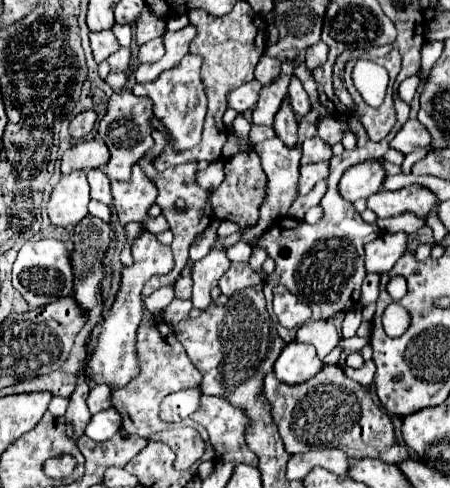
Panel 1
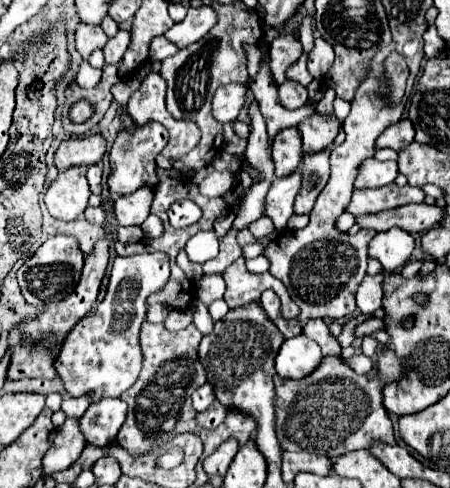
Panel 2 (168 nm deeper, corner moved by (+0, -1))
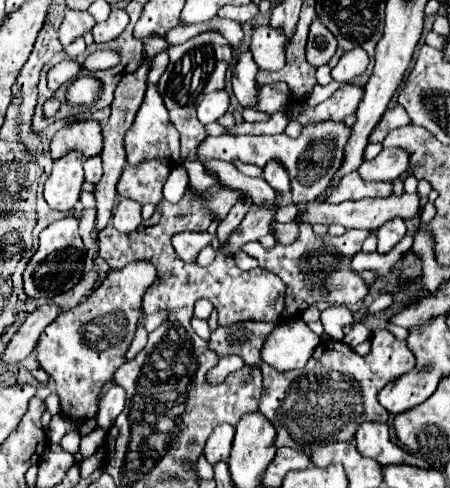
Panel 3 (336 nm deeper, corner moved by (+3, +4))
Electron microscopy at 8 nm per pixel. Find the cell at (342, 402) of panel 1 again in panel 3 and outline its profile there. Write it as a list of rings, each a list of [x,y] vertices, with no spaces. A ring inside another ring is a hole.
[[[378,330],[372,334],[372,350],[366,356],[358,356],[350,346],[338,340],[324,340],[314,350],[312,358],[308,360],[306,368],[278,372],[268,364],[260,364],[262,370],[262,398],[260,398],[260,412],[272,422],[276,428],[276,448],[288,446],[294,450],[314,450],[328,442],[354,442],[354,432],[362,422],[386,422],[388,412],[378,402],[378,392],[390,382],[410,372],[414,368],[414,354],[410,352],[406,340],[398,340],[388,330]]]

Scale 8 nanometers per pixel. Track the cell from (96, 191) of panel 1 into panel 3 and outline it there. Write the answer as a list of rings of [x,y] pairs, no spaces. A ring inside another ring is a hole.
[[[100,156],[88,158],[84,162],[84,172],[86,172],[86,182],[88,184],[98,184],[98,180],[102,178],[102,160],[100,160]]]

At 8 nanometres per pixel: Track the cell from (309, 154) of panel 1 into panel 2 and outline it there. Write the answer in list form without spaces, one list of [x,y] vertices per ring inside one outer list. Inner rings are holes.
[[[313,115],[299,125],[303,137],[303,153],[319,153],[321,149],[329,149],[339,133],[339,121],[325,121],[321,115]]]

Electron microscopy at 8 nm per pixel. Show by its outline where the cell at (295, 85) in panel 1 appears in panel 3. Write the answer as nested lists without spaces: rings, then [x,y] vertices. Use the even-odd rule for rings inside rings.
[[[284,82],[268,84],[268,86],[262,86],[258,90],[258,98],[256,98],[254,110],[266,112],[266,114],[274,114],[274,112],[280,112],[280,110],[284,110],[288,106],[286,100],[290,100],[290,92],[288,92]]]

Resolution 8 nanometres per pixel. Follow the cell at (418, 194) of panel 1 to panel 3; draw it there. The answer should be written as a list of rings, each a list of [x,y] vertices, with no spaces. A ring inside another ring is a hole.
[[[358,172],[346,174],[334,188],[328,188],[326,202],[340,204],[344,200],[362,200],[362,198],[386,198],[392,192],[390,182],[366,182]]]

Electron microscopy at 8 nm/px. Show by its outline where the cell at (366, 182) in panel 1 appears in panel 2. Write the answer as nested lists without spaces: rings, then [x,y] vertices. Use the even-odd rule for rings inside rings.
[[[375,157],[365,159],[357,171],[355,189],[377,189],[395,181],[399,175],[395,161],[377,161]]]

